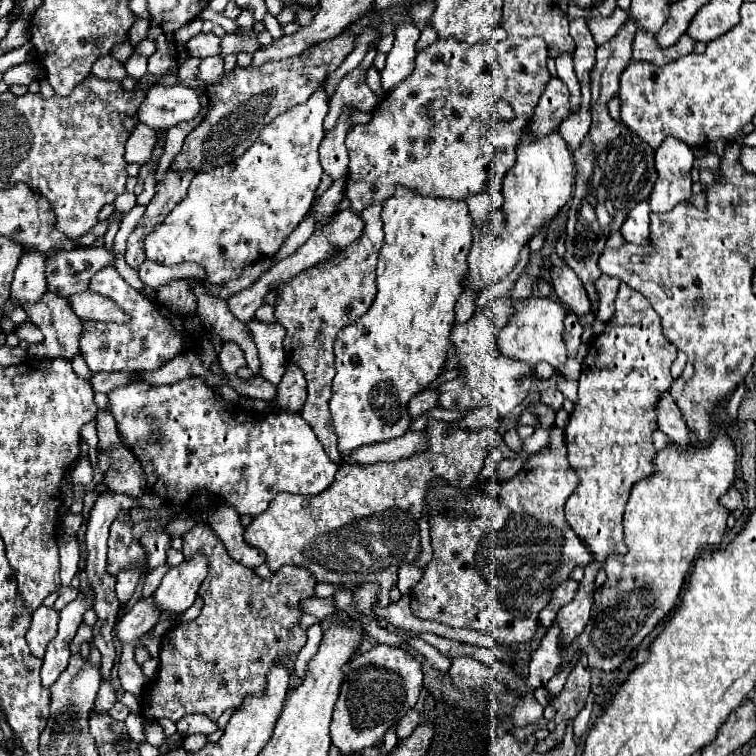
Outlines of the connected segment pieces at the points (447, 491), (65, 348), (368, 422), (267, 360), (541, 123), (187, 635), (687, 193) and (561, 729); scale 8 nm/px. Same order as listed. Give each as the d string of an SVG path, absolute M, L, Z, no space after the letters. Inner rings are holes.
M553 425L549 429L549 445L533 453L525 467L509 481L459 489L445 479L435 477L429 483L423 501L423 515L427 515L431 525L433 559L423 567L423 577L409 595L413 615L453 629L473 629L503 645L531 641L537 631L537 615L549 603L553 589L569 579L575 565L585 567L593 563L591 549L567 527L563 515L563 505L577 487L577 475L567 463L565 433L561 427Z
M47 289L39 301L23 303L23 309L25 309L29 321L35 323L45 335L45 341L41 345L31 345L29 347L31 355L35 355L35 357L65 357L65 359L71 359L73 355L79 353L77 337L81 335L81 321L73 313L67 297L61 297L61 295Z
M397 185L395 193L383 201L383 211L381 211L381 219L383 219L383 231L385 231L385 243L379 251L379 261L377 261L377 297L373 301L373 307L357 321L347 325L335 339L335 363L337 363L337 375L333 379L333 397L329 401L329 411L331 411L331 423L333 423L333 431L337 435L339 441L339 453L341 455L349 455L351 451L359 449L359 445L373 445L373 443L381 443L381 441L389 441L395 437L405 435L405 431L409 429L409 415L405 413L405 405L409 403L409 397L413 397L415 393L419 393L427 383L431 383L441 371L443 371L443 363L447 359L447 351L453 347L449 333L451 327L455 323L455 303L459 299L459 295L465 289L465 275L469 271L467 267L467 253L471 249L471 241L473 241L473 217L469 213L469 207L465 201L457 201L457 199L445 199L445 197L423 197L419 193L415 193L413 189L405 189L405 185Z
M255 317L247 323L247 327L251 329L253 341L259 351L261 377L277 385L285 373L285 351L283 351L285 327L281 327L279 323L263 323Z
M551 77L531 119L533 135L545 135L559 127L569 115L569 89L559 77Z
M197 523L185 537L183 537L183 557L185 561L203 555L209 563L209 575L199 587L199 597L203 599L201 615L195 621L179 623L165 633L167 643L161 643L159 653L159 675L155 681L145 685L141 695L145 719L159 719L167 717L171 721L179 721L189 713L203 713L209 719L217 721L227 709L233 709L237 703L243 701L245 695L261 695L265 689L265 673L273 663L283 663L291 671L291 687L297 685L297 677L293 675L293 661L301 647L307 641L305 629L299 627L299 601L313 595L315 577L299 567L299 565L283 565L273 579L261 579L257 573L245 565L237 565L217 541L213 531L205 523Z
M673 137L665 139L655 151L657 181L649 195L651 211L669 213L677 203L689 201L691 197L691 167L693 151Z
M581 657L577 661L577 665L571 669L565 687L561 689L561 693L557 697L549 699L549 705L555 707L555 731L551 731L543 741L539 741L535 745L537 753L547 753L549 749L553 749L553 745L557 745L563 735L565 735L565 727L567 721L573 719L585 705L589 693L589 667L585 657Z

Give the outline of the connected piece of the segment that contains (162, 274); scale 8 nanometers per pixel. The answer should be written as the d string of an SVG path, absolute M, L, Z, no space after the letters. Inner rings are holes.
M145 261L141 263L141 267L137 269L139 271L139 277L145 285L157 289L173 279L189 279L189 277L195 277L195 279L203 279L205 277L205 271L199 267L199 265L177 265L177 267L163 267L155 261Z

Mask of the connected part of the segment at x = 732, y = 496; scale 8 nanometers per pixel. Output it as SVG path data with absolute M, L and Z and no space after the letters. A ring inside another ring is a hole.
M733 487L723 495L721 503L723 503L735 517L741 517L743 511L745 511L745 507L743 507L743 497L741 497L741 493L739 493L737 489L733 489Z

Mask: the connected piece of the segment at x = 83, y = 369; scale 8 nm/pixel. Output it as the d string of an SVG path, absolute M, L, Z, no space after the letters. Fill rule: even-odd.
M77 355L77 357L71 359L71 367L73 367L73 371L75 371L79 377L83 377L83 379L89 379L89 377L91 377L91 371L89 371L89 367L85 365L85 359L83 359L81 355Z

